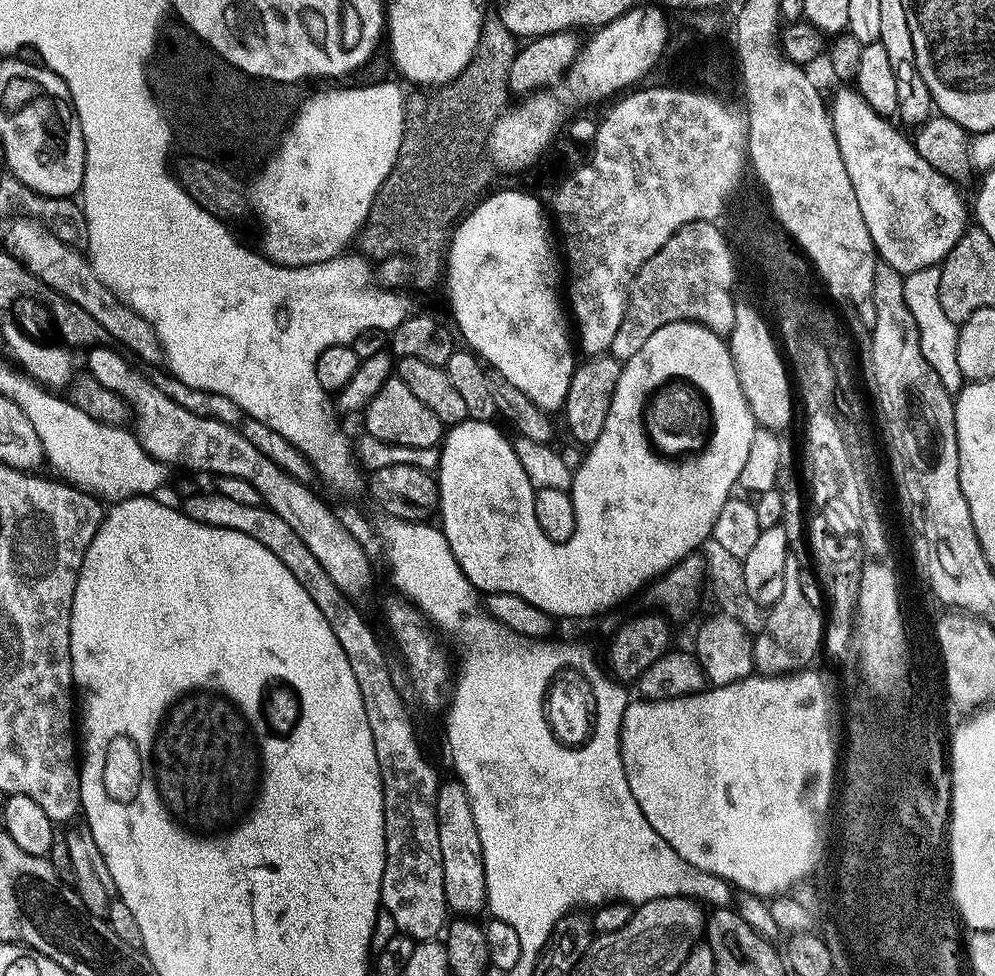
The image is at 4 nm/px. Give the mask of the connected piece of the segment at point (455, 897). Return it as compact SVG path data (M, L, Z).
M459 780L441 783L436 796L436 817L438 818L438 846L442 846L442 874L444 893L449 909L460 916L476 916L485 911L488 903L486 870L482 842L478 838L478 826L474 822L472 807L466 790Z

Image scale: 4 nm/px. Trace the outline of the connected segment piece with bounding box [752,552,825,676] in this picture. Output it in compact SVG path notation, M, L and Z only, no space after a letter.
M788 553L783 574L782 595L777 602L769 605L768 614L759 632L757 630L753 637L755 671L761 675L781 676L801 671L823 647L825 619L821 609L811 605L802 591L799 576L801 569L802 563L796 558L796 554Z

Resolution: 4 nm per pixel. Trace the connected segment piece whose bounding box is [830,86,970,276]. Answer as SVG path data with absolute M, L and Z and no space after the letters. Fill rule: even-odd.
M844 86L840 93L836 96L836 101L831 101L830 104L830 115L832 118L832 129L836 135L836 141L840 147L840 157L844 163L844 169L846 174L850 178L852 183L852 189L856 195L856 201L858 202L858 210L862 214L862 218L866 222L866 230L870 234L872 239L872 245L876 247L876 255L879 259L895 269L901 275L905 276L910 273L917 272L920 269L926 269L930 267L937 267L941 265L945 259L954 249L956 244L960 240L961 236L964 235L966 229L970 224L970 208L964 205L964 200L960 197L960 192L955 188L957 186L951 179L944 176L942 173L932 168L929 162L923 160L922 156L916 149L915 143L911 139L907 140L898 129L895 128L891 119L880 116L871 108L870 105L860 96L859 92L853 90L851 87Z

